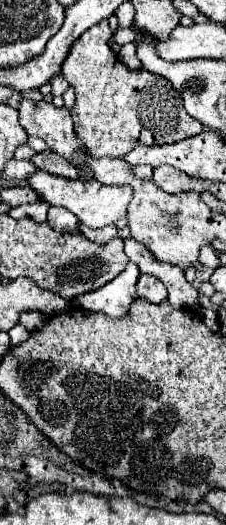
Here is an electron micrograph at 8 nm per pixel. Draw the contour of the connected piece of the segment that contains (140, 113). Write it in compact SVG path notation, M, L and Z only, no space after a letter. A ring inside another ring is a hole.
M108 19L96 23L92 29L88 29L88 33L82 33L82 37L74 41L62 65L62 75L74 87L74 93L76 93L76 105L72 109L74 129L76 129L76 135L86 145L86 149L90 151L90 155L94 159L124 157L136 145L178 143L188 137L200 135L204 131L204 125L186 113L178 91L174 91L174 87L164 77L154 75L146 69L130 71L108 47L110 37L112 37L112 31L108 27Z

